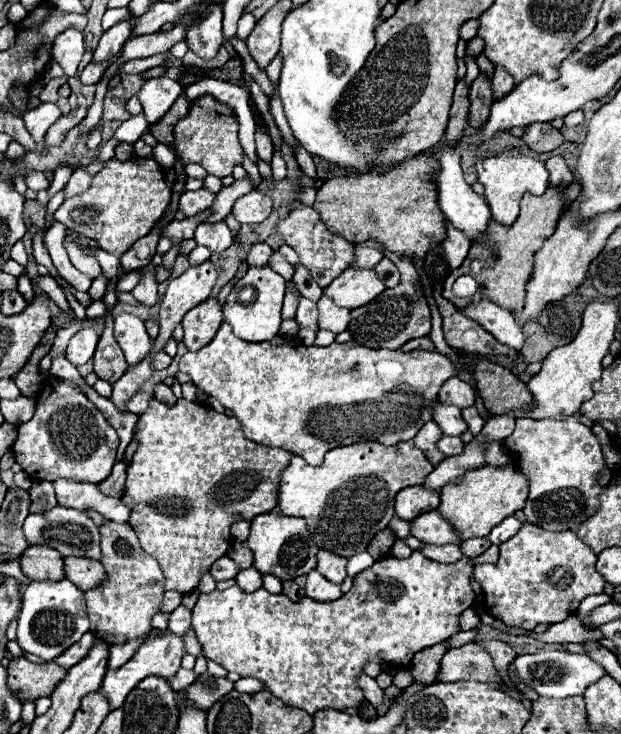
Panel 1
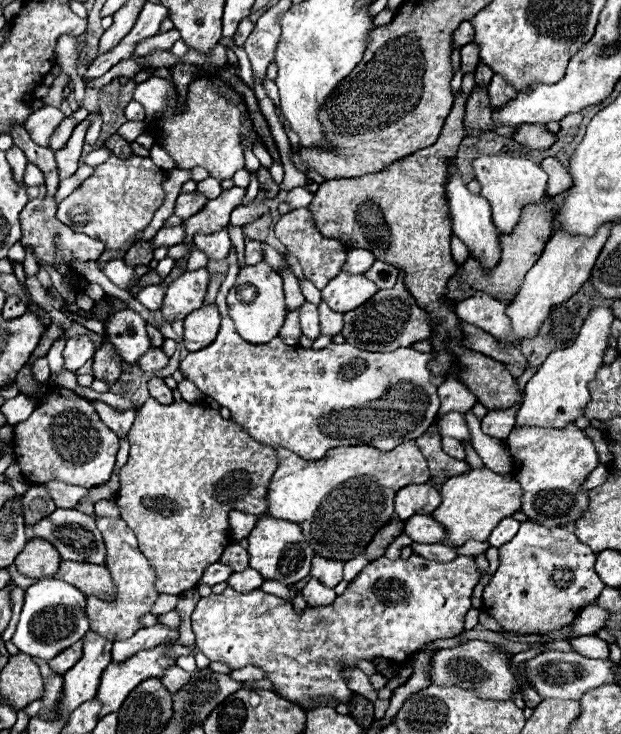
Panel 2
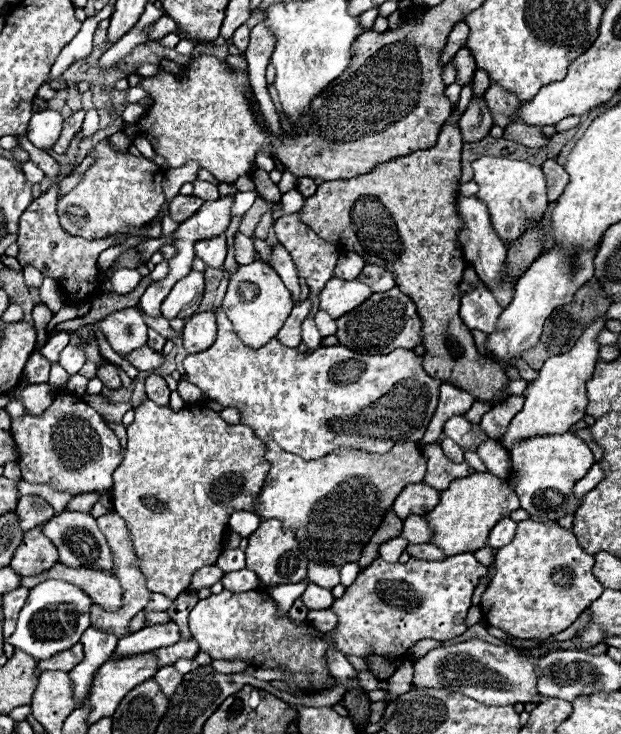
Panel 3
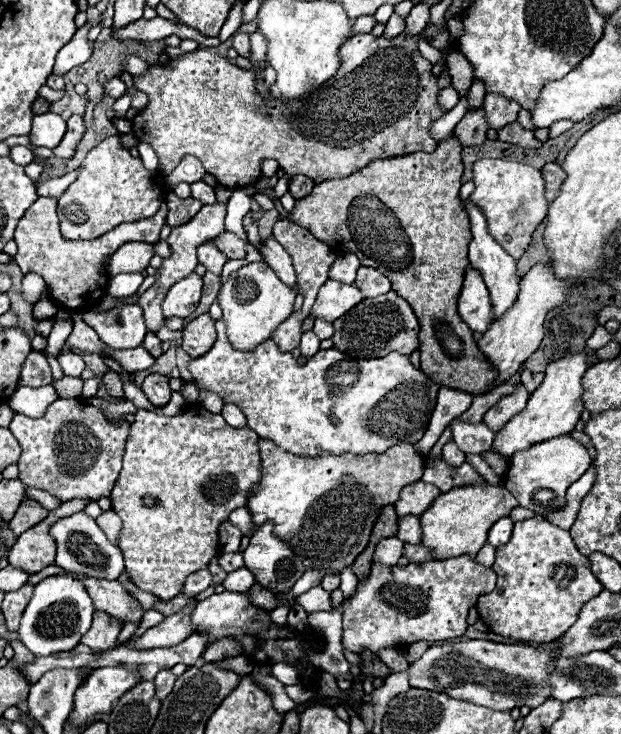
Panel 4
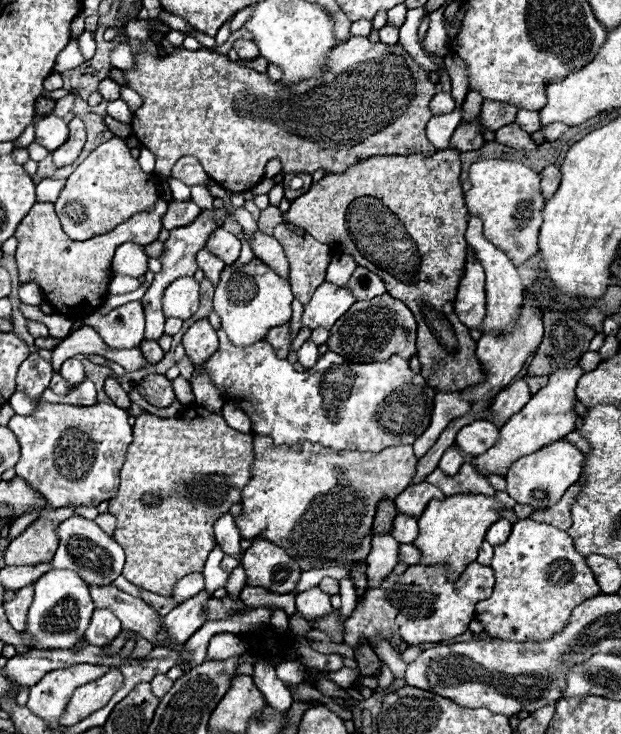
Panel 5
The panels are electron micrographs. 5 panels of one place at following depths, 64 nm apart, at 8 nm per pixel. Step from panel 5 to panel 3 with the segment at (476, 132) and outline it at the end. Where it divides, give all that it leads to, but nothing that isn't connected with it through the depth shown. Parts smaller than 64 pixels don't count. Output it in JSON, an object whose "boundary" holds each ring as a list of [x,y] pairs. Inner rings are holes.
{"boundary":[[[472,98],[468,110],[458,120],[458,128],[462,132],[464,142],[480,142],[488,136],[492,128],[492,116],[484,98]]]}

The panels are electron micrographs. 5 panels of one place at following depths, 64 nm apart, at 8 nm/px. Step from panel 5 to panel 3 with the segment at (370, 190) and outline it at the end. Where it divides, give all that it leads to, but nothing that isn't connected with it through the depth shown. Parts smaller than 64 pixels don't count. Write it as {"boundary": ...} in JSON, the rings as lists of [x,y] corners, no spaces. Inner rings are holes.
{"boundary":[[[448,124],[442,128],[438,144],[430,150],[418,150],[408,156],[382,162],[374,166],[368,174],[354,176],[350,180],[322,182],[316,194],[304,200],[300,220],[308,224],[322,240],[332,242],[344,252],[356,252],[364,256],[368,264],[376,264],[392,272],[396,286],[416,304],[418,316],[422,318],[422,344],[426,348],[422,366],[432,378],[456,384],[456,388],[472,392],[472,396],[476,396],[478,400],[484,402],[494,400],[498,404],[500,400],[508,398],[508,394],[502,392],[504,386],[508,384],[508,376],[498,362],[476,350],[470,330],[458,316],[458,300],[460,300],[458,284],[466,268],[462,252],[464,248],[458,240],[462,218],[456,210],[456,192],[460,188],[460,176],[462,176],[460,152],[462,152],[460,130],[456,124]],[[257,169],[252,175],[252,180],[259,196],[275,204],[280,203],[281,193],[277,185],[270,179],[269,173],[264,170]]]}

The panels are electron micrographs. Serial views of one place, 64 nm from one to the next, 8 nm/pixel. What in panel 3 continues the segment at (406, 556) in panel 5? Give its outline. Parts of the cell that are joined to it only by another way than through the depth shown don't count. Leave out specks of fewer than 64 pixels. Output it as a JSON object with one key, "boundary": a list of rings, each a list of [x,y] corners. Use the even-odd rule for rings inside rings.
{"boundary":[[[408,544],[406,550],[412,558],[420,558],[420,560],[442,560],[442,558],[446,558],[442,554],[442,550],[432,546],[432,544]]]}

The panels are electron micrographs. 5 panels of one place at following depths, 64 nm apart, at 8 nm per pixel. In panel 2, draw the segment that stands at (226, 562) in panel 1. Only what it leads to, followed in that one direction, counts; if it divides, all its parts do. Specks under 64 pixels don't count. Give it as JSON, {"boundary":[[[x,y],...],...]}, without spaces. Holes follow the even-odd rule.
{"boundary":[[[220,562],[210,564],[210,566],[204,570],[204,574],[200,576],[200,580],[198,580],[196,586],[202,586],[202,584],[214,586],[214,584],[218,584],[218,582],[226,582],[226,580],[230,578],[230,574],[232,574],[232,570],[230,570],[228,566],[224,566],[224,564],[220,564]]]}

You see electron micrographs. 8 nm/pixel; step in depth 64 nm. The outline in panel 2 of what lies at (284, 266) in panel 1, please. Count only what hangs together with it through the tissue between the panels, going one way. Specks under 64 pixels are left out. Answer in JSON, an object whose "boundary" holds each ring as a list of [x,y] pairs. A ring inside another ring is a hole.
{"boundary":[[[262,242],[262,250],[264,250],[264,262],[268,262],[274,270],[280,270],[280,266],[282,266],[282,256],[280,256],[272,246],[268,246],[268,244],[264,244],[264,242]]]}

